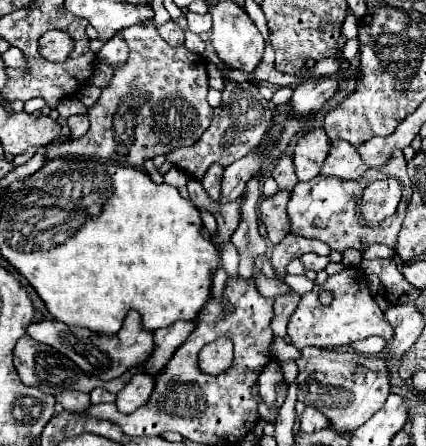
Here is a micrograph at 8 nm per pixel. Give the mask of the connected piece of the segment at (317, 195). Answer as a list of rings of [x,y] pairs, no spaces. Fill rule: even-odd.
[[[315,176],[309,182],[299,182],[297,188],[293,190],[293,196],[289,200],[287,212],[289,212],[289,220],[291,220],[291,232],[293,234],[301,234],[307,238],[317,238],[327,242],[333,250],[343,252],[345,248],[357,248],[357,250],[365,250],[371,244],[387,244],[391,248],[395,248],[397,244],[397,234],[405,216],[405,208],[407,202],[401,202],[397,208],[397,220],[387,222],[387,230],[381,232],[377,226],[369,226],[363,224],[361,212],[359,212],[359,200],[347,200],[343,204],[339,204],[339,200],[331,200],[331,182],[333,178],[325,178],[325,176]]]

